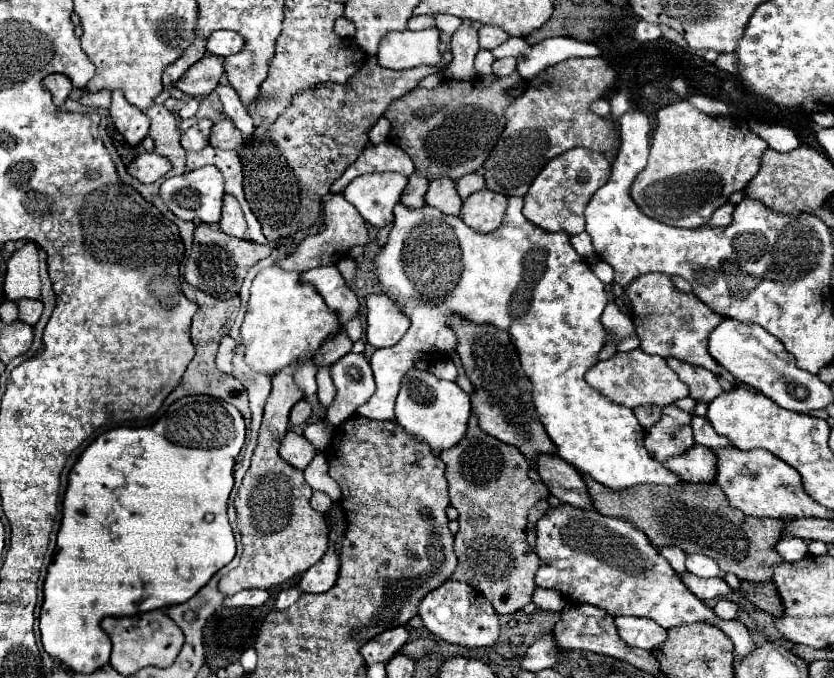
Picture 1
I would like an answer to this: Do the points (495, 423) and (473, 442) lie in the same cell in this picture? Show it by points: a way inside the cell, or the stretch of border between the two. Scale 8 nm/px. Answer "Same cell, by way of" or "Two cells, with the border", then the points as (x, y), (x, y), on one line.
Two cells, with the border (472, 413), (478, 416), (479, 426), (487, 434), (498, 438), (501, 442), (506, 442), (518, 448), (527, 460), (533, 462)

